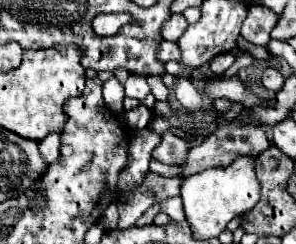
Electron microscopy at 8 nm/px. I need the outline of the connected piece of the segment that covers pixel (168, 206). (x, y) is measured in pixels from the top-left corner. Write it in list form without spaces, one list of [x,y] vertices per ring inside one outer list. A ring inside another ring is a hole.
[[[178,197],[166,199],[160,205],[160,211],[164,211],[172,221],[182,221],[184,219],[184,215],[182,215],[182,199],[178,199]]]

